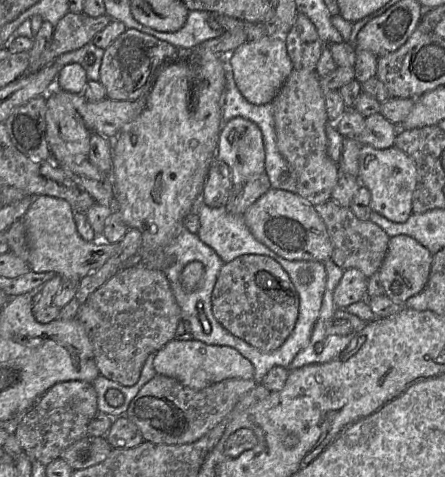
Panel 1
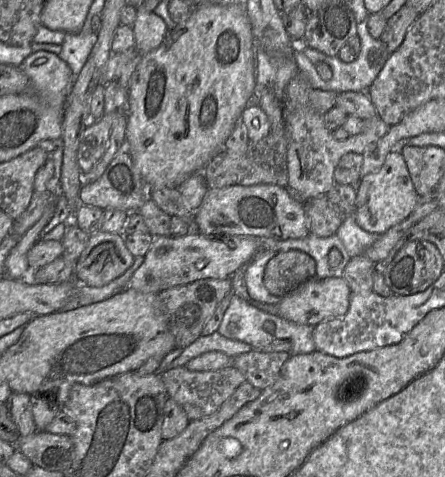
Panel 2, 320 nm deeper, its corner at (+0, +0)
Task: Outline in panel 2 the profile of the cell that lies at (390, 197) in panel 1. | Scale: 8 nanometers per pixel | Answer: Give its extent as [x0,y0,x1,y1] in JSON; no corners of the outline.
[354,149,419,234]

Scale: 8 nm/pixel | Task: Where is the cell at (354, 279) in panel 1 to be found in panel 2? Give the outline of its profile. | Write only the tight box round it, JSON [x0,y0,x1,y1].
[277,277,352,326]

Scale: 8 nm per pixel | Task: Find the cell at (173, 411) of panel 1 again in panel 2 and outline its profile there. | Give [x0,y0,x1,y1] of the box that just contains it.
[160,366,246,421]

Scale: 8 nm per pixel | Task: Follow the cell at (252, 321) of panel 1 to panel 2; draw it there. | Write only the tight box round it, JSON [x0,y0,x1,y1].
[263,250,315,298]

